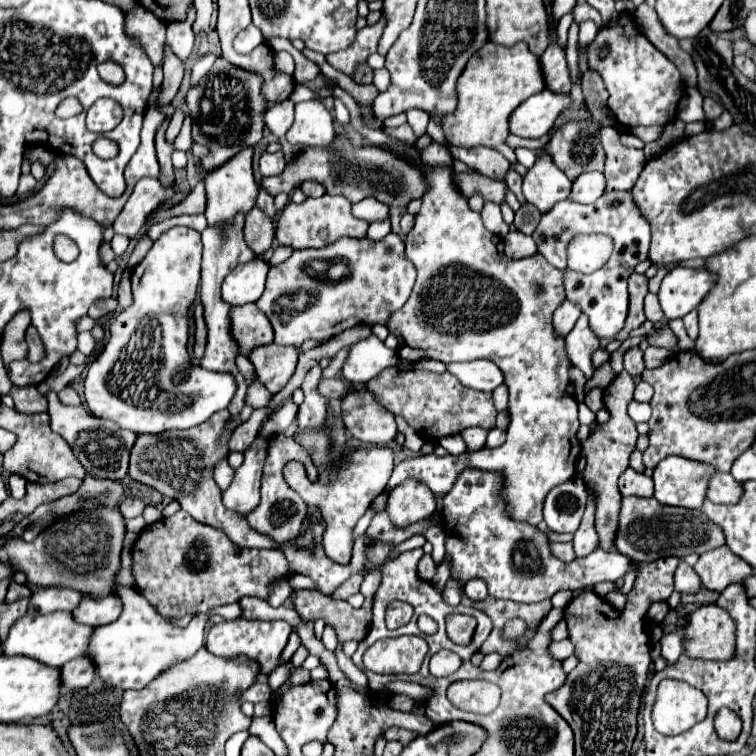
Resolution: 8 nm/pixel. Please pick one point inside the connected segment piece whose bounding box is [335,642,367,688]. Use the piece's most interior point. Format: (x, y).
(356, 677)

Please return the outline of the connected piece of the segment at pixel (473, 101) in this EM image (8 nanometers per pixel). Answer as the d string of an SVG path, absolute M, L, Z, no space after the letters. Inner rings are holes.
M487 42L467 64L457 80L459 104L457 110L443 118L443 134L453 146L491 146L497 148L509 164L517 164L515 150L505 146L509 116L529 96L545 88L545 76L541 72L539 58L529 52L525 42L511 48Z

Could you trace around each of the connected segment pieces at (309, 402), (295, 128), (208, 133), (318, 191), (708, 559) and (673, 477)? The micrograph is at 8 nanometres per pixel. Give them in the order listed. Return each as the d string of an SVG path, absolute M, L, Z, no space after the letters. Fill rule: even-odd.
M315 366L307 372L305 380L303 380L303 392L305 392L305 400L299 406L299 414L297 414L297 430L313 430L313 428L321 428L327 422L327 400L323 396L317 394L317 382L321 378L321 368Z
M319 100L295 104L295 122L287 132L287 142L297 146L331 148L335 140L333 116Z
M217 58L213 68L201 78L199 86L187 92L189 116L193 118L193 140L209 146L209 158L201 164L205 170L213 170L241 152L245 146L253 146L261 140L263 132L263 98L259 94L261 78L231 66L227 60Z
M303 182L299 187L305 192L307 198L319 198L326 193L323 184L317 182Z
M721 546L717 550L709 550L701 554L699 562L695 564L695 572L699 574L701 584L707 590L723 592L729 584L741 582L747 576L751 576L753 568L745 564L745 560L729 552L727 546Z
M679 456L665 458L653 470L655 498L661 504L681 508L701 508L707 480L715 470L707 464L691 462Z

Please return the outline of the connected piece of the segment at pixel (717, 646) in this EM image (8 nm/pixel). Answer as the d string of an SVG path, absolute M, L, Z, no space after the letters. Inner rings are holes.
M717 604L699 606L685 626L685 652L691 658L731 660L735 656L735 624Z

